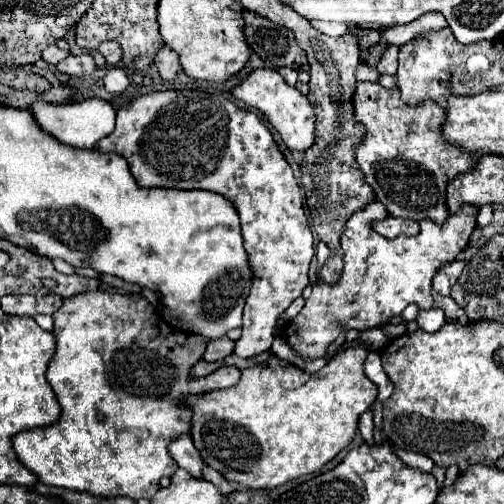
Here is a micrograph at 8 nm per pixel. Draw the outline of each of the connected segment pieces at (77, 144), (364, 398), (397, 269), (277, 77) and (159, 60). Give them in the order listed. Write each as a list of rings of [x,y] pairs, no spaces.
[[[87,98],[83,102],[73,102],[73,104],[47,104],[47,102],[35,102],[29,108],[39,122],[39,126],[55,136],[59,142],[73,146],[73,148],[95,148],[97,142],[105,136],[109,136],[115,130],[115,108],[101,98]]]
[[[365,346],[341,348],[341,352],[337,352],[337,356],[315,374],[307,374],[291,366],[289,362],[271,354],[271,350],[247,360],[237,358],[235,354],[221,362],[199,360],[193,366],[193,376],[207,376],[219,366],[229,364],[241,370],[241,380],[233,388],[187,398],[187,406],[193,410],[191,438],[195,448],[211,468],[221,472],[229,482],[241,484],[245,488],[277,488],[289,480],[319,470],[351,444],[357,434],[359,416],[369,410],[377,398],[377,386],[363,372],[367,354],[369,350]]]
[[[371,202],[369,206],[365,206],[363,210],[355,212],[349,222],[345,224],[345,232],[341,236],[341,248],[345,252],[343,260],[345,260],[345,268],[341,274],[341,280],[335,288],[323,288],[323,284],[315,284],[313,286],[313,294],[309,296],[309,300],[305,302],[303,310],[297,314],[295,320],[291,320],[283,332],[285,342],[303,358],[307,360],[315,360],[325,356],[329,344],[343,332],[343,330],[367,330],[373,326],[381,326],[385,322],[389,322],[391,316],[399,316],[409,304],[417,304],[419,310],[429,310],[433,306],[433,296],[431,296],[431,280],[435,276],[435,272],[443,266],[453,262],[459,252],[463,252],[469,244],[469,238],[477,226],[477,206],[461,206],[455,214],[449,216],[449,220],[439,226],[431,220],[423,220],[421,222],[421,230],[415,238],[393,238],[387,240],[385,236],[377,234],[373,230],[373,222],[379,218],[387,218],[387,210],[381,202]]]
[[[271,68],[253,70],[245,82],[241,82],[237,88],[233,88],[233,96],[237,100],[243,100],[247,106],[261,110],[267,116],[267,120],[273,124],[273,128],[281,134],[281,138],[289,150],[305,152],[315,142],[313,104],[295,86],[289,86],[277,70],[271,70]]]
[[[163,46],[159,50],[159,54],[155,56],[155,66],[157,66],[157,70],[159,70],[159,74],[161,74],[163,80],[173,80],[181,72],[181,64],[179,64],[177,52],[173,52],[167,46]]]

